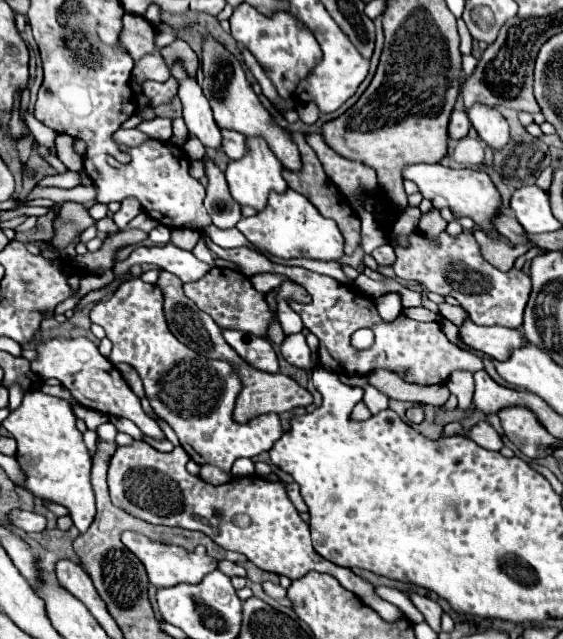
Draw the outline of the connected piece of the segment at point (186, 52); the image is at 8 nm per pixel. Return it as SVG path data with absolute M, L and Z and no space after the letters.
M176 39L172 45L162 47L162 49L160 49L160 55L164 57L164 61L166 61L166 65L168 65L170 69L172 69L176 63L180 63L190 77L196 77L198 67L200 67L200 61L198 61L198 55L192 51L192 47L190 47L186 41Z

